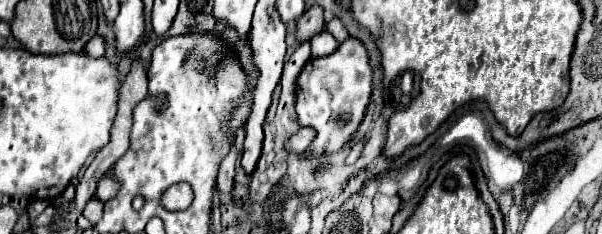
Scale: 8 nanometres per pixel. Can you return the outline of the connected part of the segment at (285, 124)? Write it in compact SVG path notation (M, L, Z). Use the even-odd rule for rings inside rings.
M307 40L305 44L301 44L301 46L293 52L293 56L287 60L287 64L285 64L285 68L283 68L283 78L281 78L283 90L281 90L277 114L275 114L275 120L273 120L273 122L265 124L263 154L261 154L261 158L259 158L259 162L257 162L255 172L251 174L251 186L249 186L249 190L251 190L251 200L253 200L253 202L263 200L263 198L273 190L273 186L283 178L283 174L287 172L289 152L285 150L285 144L287 144L287 140L293 136L293 132L295 132L297 128L301 128L299 122L297 122L297 112L295 112L295 82L297 82L297 76L299 76L303 64L311 58L311 50L309 50L309 48L311 48L311 42Z

